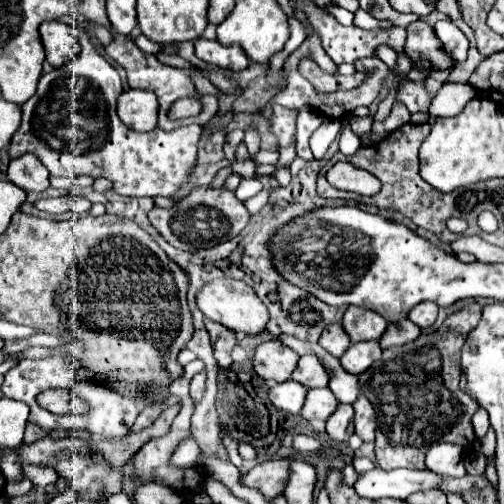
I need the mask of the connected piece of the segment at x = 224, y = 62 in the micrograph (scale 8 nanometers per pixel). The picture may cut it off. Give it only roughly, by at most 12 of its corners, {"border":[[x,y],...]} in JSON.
{"border":[[196,41],[196,55],[224,69],[246,69],[240,45]]}

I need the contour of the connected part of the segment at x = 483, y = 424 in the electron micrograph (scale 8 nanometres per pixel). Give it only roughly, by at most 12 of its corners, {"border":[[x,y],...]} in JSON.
{"border":[[478,409],[472,417],[476,437],[484,437],[490,427],[488,413]]}

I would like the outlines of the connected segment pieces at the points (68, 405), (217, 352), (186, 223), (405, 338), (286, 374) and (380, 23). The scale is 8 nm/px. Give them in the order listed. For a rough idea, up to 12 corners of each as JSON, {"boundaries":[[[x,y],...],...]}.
{"boundaries":[[[44,391],[40,405],[56,415],[86,413],[68,391]],[[206,319],[214,359],[220,369],[232,367],[236,335],[228,327]],[[198,187],[148,213],[176,249],[236,237],[250,213],[234,191]],[[410,319],[392,323],[380,339],[382,349],[406,345],[420,333]],[[278,339],[258,345],[254,371],[284,383],[296,369],[298,353]],[[366,11],[354,13],[354,27],[370,29],[390,29],[392,21],[376,19]]]}

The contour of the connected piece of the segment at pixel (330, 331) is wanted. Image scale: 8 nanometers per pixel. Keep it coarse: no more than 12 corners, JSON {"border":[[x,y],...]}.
{"border":[[342,325],[326,327],[320,345],[334,357],[350,347]]}

